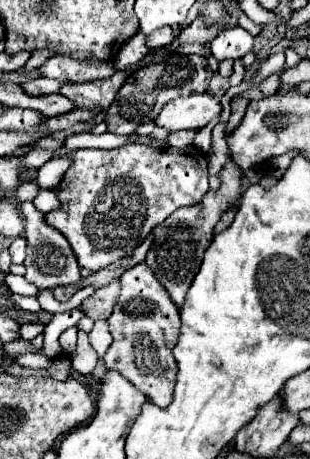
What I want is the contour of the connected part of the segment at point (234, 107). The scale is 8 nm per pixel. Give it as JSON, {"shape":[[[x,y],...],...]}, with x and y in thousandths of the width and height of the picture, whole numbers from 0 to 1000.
{"shape":[[[790,214],[745,222],[745,257],[732,266],[726,288],[745,288],[745,279],[758,279],[758,270],[771,270],[771,261],[784,257],[784,244],[797,240],[797,227],[803,227],[803,218],[790,218]]]}

